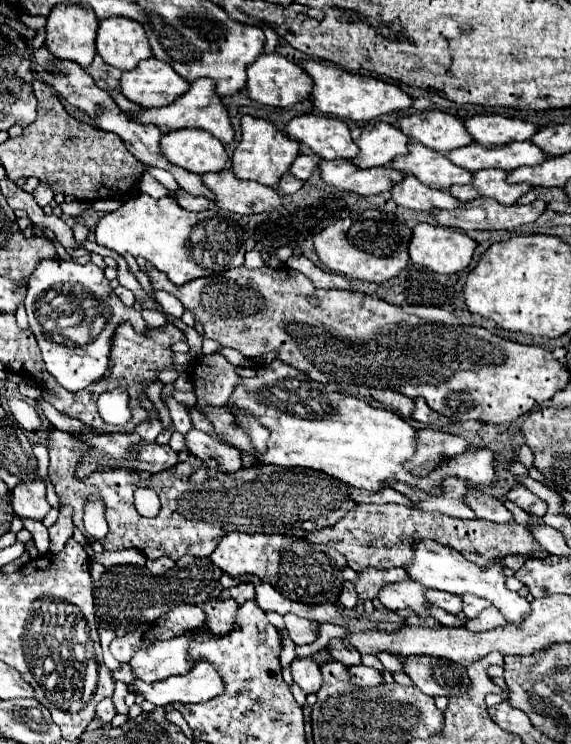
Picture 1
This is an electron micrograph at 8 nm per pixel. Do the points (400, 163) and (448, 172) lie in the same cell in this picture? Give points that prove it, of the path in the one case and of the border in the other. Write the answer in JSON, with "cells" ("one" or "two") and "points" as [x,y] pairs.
{"cells":"one","points":[[424,168]]}

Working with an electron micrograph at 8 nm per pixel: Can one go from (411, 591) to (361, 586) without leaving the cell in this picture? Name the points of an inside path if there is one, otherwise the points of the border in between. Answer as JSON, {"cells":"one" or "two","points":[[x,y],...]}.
{"cells":"two","points":[[377,597],[377,590],[380,590],[380,587],[382,585],[385,585],[385,582],[398,582],[410,580]]}

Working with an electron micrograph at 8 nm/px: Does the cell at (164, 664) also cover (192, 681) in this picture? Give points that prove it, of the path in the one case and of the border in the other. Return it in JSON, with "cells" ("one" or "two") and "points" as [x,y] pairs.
{"cells":"two","points":[[135,678],[147,682],[162,681],[162,679],[167,679],[172,675],[186,674],[196,663]]}

